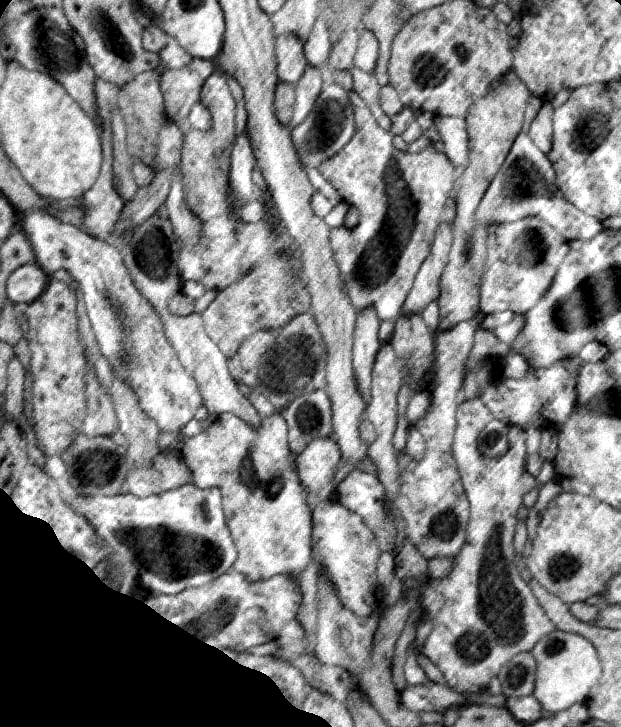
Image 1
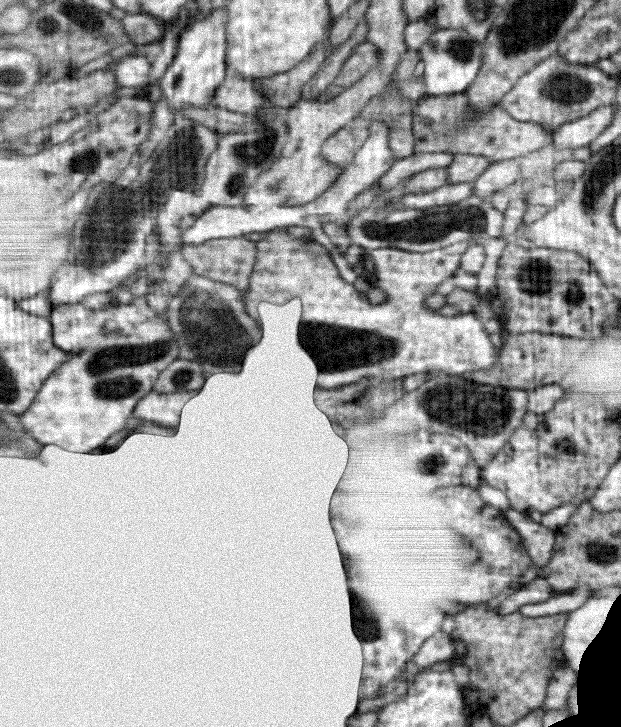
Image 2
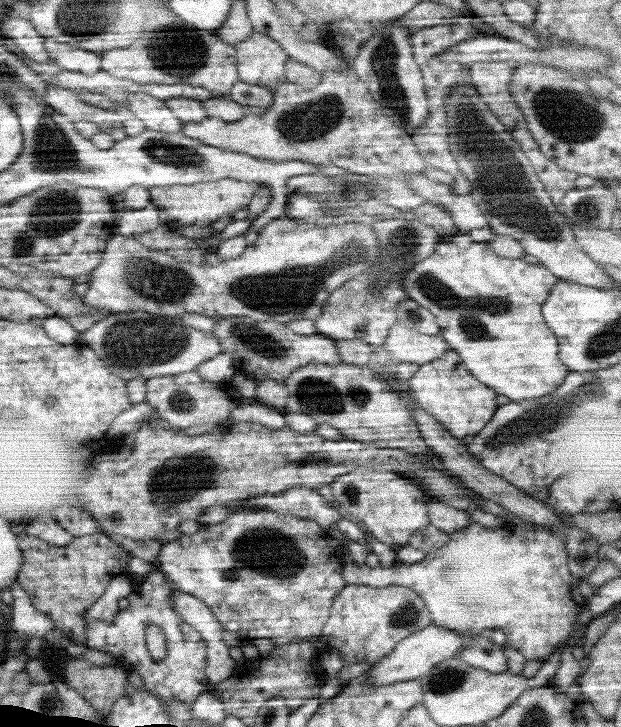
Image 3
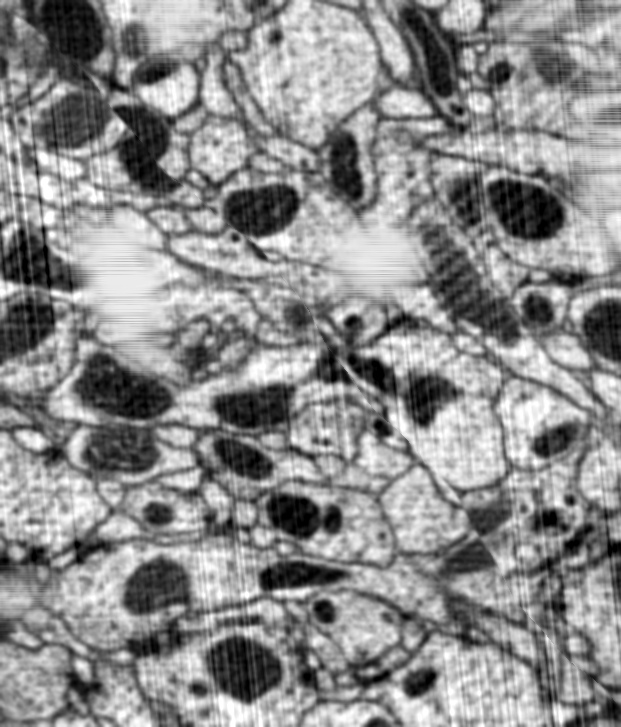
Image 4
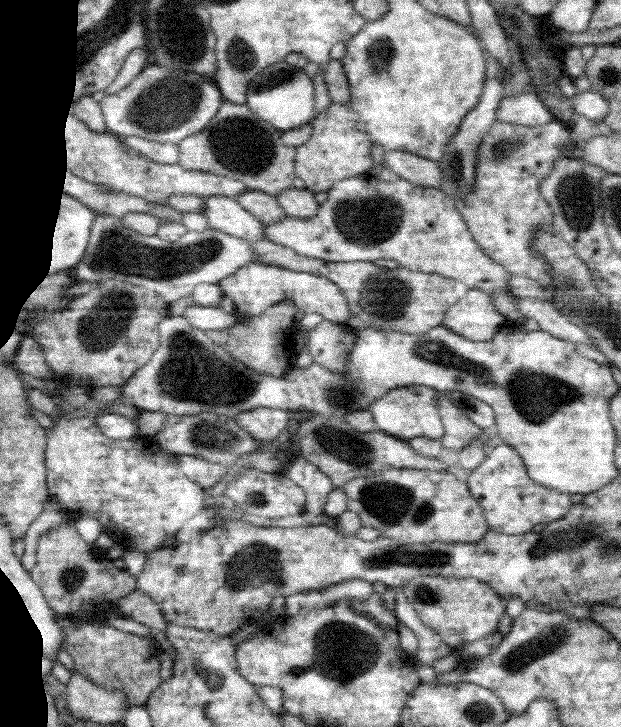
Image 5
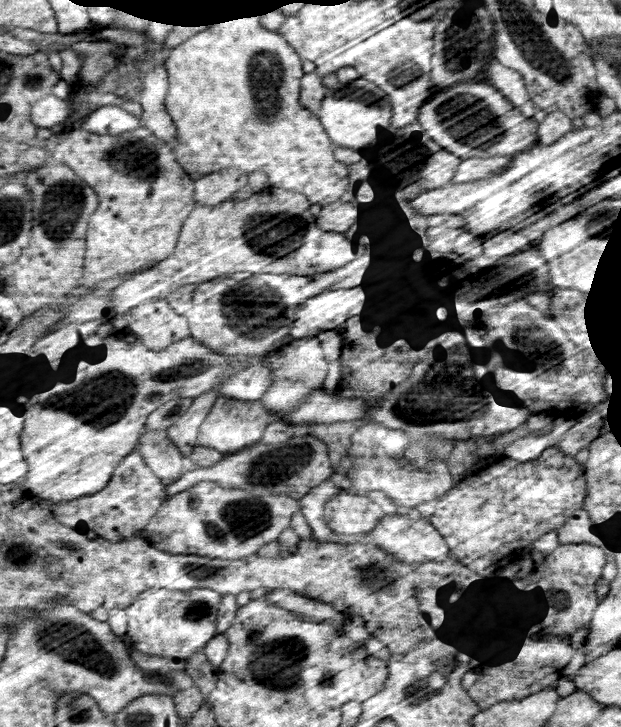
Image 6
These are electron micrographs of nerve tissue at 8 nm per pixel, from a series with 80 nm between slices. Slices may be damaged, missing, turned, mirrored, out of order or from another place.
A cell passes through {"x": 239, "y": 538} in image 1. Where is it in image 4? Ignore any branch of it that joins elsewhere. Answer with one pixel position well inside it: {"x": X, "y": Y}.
{"x": 439, "y": 401}

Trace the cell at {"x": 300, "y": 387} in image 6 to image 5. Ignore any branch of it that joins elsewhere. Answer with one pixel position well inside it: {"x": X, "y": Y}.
{"x": 329, "y": 345}

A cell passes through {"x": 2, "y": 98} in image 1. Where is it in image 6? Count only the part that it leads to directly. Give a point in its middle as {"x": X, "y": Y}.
{"x": 234, "y": 89}

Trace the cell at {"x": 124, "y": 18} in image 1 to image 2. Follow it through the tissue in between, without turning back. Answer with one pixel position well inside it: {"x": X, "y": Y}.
{"x": 300, "y": 174}

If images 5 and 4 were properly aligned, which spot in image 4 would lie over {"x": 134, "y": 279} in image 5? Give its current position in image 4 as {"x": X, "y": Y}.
{"x": 46, "y": 292}

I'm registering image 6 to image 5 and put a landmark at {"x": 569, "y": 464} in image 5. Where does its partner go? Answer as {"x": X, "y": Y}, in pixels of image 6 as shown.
{"x": 64, "y": 472}

